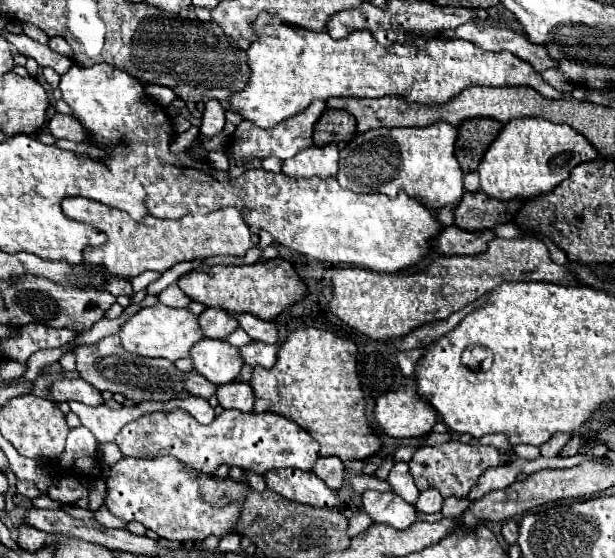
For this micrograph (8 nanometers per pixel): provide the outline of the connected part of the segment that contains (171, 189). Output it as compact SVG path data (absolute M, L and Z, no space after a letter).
M107 63L93 65L93 67L71 67L65 75L61 75L59 83L63 91L63 101L75 111L75 119L85 125L89 131L85 143L97 145L109 151L109 157L103 161L107 167L113 169L133 169L147 189L149 203L147 209L151 215L161 219L181 219L183 215L191 213L211 213L215 209L235 205L245 213L247 225L259 233L261 229L269 231L279 245L285 245L301 255L313 257L323 263L345 263L371 269L375 273L397 273L401 269L409 269L417 265L427 253L433 249L433 239L441 233L441 223L437 215L427 211L417 199L399 191L395 199L387 195L357 195L349 189L343 189L337 179L303 179L303 185L297 179L291 179L283 173L271 173L265 169L251 169L245 171L237 179L229 179L225 171L215 171L207 163L189 157L189 153L171 153L169 147L175 141L175 131L171 127L169 115L155 103L151 103L139 83L139 79L127 75L121 69L109 67Z

